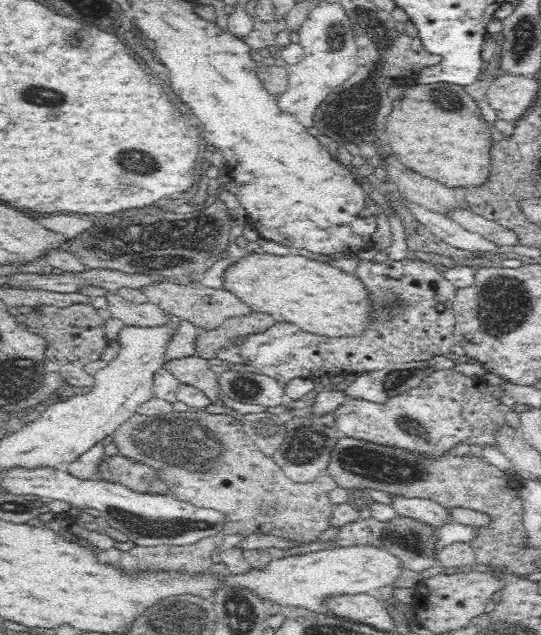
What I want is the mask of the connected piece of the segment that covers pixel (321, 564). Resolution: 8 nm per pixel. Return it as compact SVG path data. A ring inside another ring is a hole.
M353 544L349 547L321 549L320 551L313 551L303 553L301 555L291 555L283 559L271 559L265 571L249 570L248 573L240 575L233 575L229 572L221 574L227 575L227 580L233 584L241 584L251 588L262 599L275 601L281 605L283 609L302 610L307 609L309 615L322 612L320 607L320 599L325 594L375 594L378 590L387 585L392 586L401 571L403 571L403 560L396 557L389 548L385 546L375 546L375 544Z

